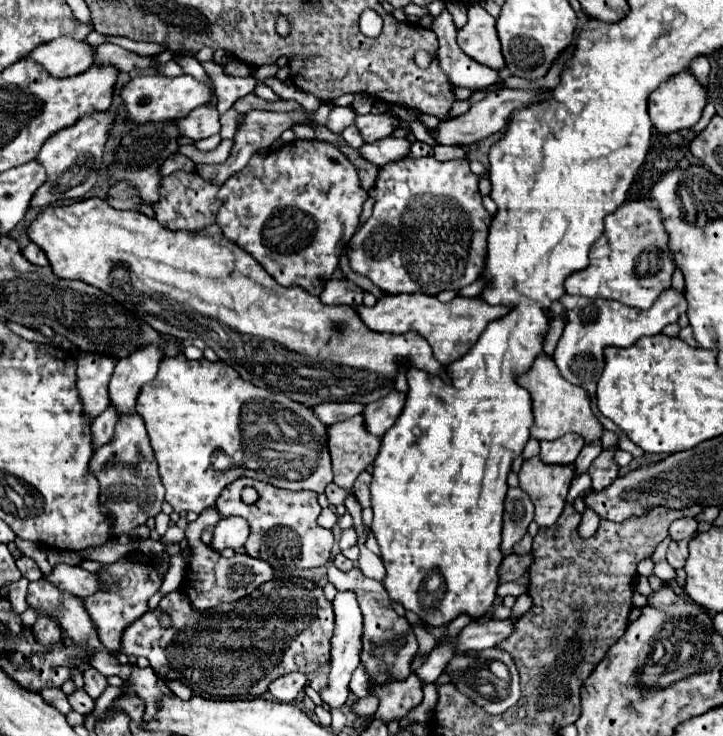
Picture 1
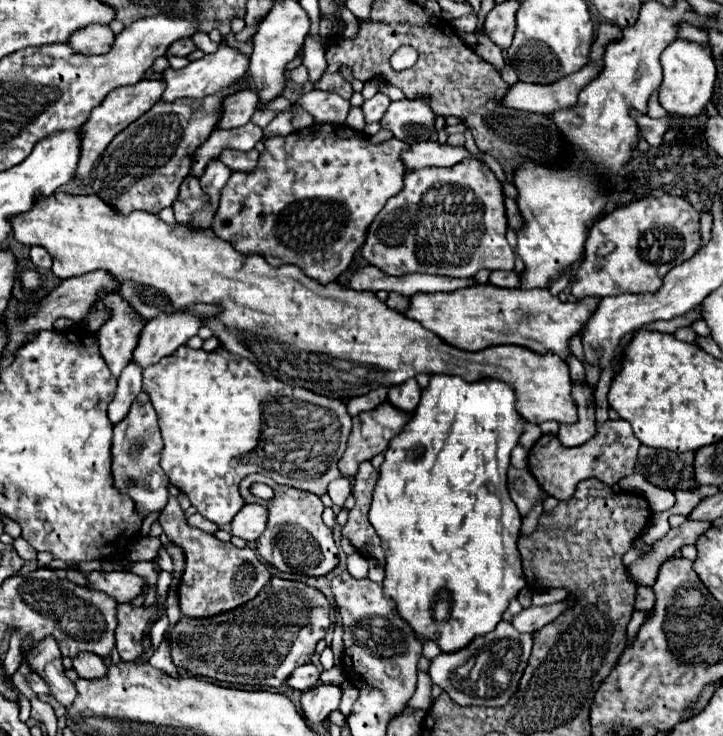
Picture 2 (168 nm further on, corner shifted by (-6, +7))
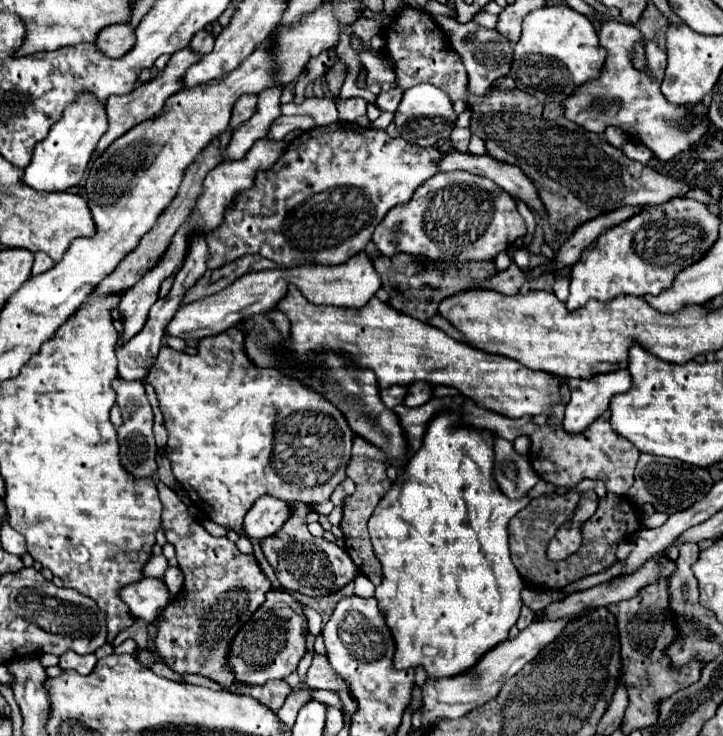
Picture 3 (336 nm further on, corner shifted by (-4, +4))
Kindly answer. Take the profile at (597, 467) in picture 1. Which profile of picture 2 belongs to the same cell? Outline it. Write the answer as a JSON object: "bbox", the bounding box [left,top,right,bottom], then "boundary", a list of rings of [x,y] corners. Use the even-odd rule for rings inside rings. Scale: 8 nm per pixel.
{"bbox":[529,420,641,500],"boundary":[[[607,420],[601,426],[597,426],[595,436],[587,440],[583,446],[575,448],[563,448],[559,444],[559,438],[553,434],[543,434],[535,446],[529,450],[529,470],[537,478],[539,486],[557,500],[569,500],[575,492],[575,486],[581,480],[597,478],[607,486],[617,484],[621,478],[633,472],[637,462],[637,450],[641,442],[635,438],[631,424],[625,420]]]}

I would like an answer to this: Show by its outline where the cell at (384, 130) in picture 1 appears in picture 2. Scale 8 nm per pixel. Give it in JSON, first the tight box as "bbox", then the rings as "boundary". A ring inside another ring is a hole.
{"bbox":[381,98,437,144],"boundary":[[[403,98],[391,102],[389,110],[381,118],[381,126],[391,130],[395,138],[411,144],[431,138],[435,132],[435,118],[437,114],[431,110],[427,98]]]}

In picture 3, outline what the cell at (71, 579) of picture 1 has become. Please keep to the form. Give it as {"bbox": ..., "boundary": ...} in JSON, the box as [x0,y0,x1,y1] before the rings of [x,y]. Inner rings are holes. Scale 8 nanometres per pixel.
{"bbox":[121,579,171,621],"boundary":[[[141,579],[127,587],[121,587],[121,599],[131,609],[131,615],[141,617],[145,621],[153,621],[157,611],[171,601],[171,595],[161,579]]]}

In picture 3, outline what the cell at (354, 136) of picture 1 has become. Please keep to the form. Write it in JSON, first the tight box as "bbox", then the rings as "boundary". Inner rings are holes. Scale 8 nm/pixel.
{"bbox":[375,87,403,113],"boundary":[[[393,87],[389,93],[379,93],[377,95],[377,101],[375,101],[375,105],[379,107],[379,111],[389,111],[389,113],[393,113],[395,109],[397,109],[397,103],[401,101],[401,95],[403,95],[403,91],[399,89],[399,87]]]}

